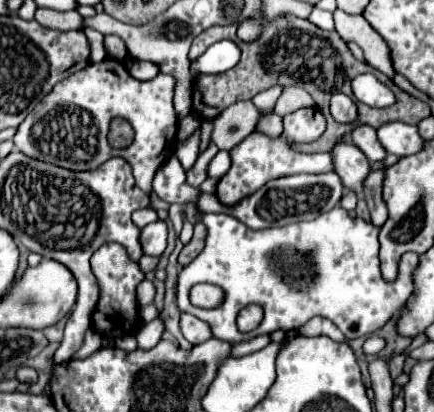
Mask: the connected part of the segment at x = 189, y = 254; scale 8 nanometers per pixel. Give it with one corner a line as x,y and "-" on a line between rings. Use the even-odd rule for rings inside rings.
195,225
195,233
193,233
193,239
181,249
181,253
179,253
179,265
181,267
185,267
185,265
189,265
199,253
201,253
201,249
203,249
203,241
205,241
205,229
203,229
203,225

